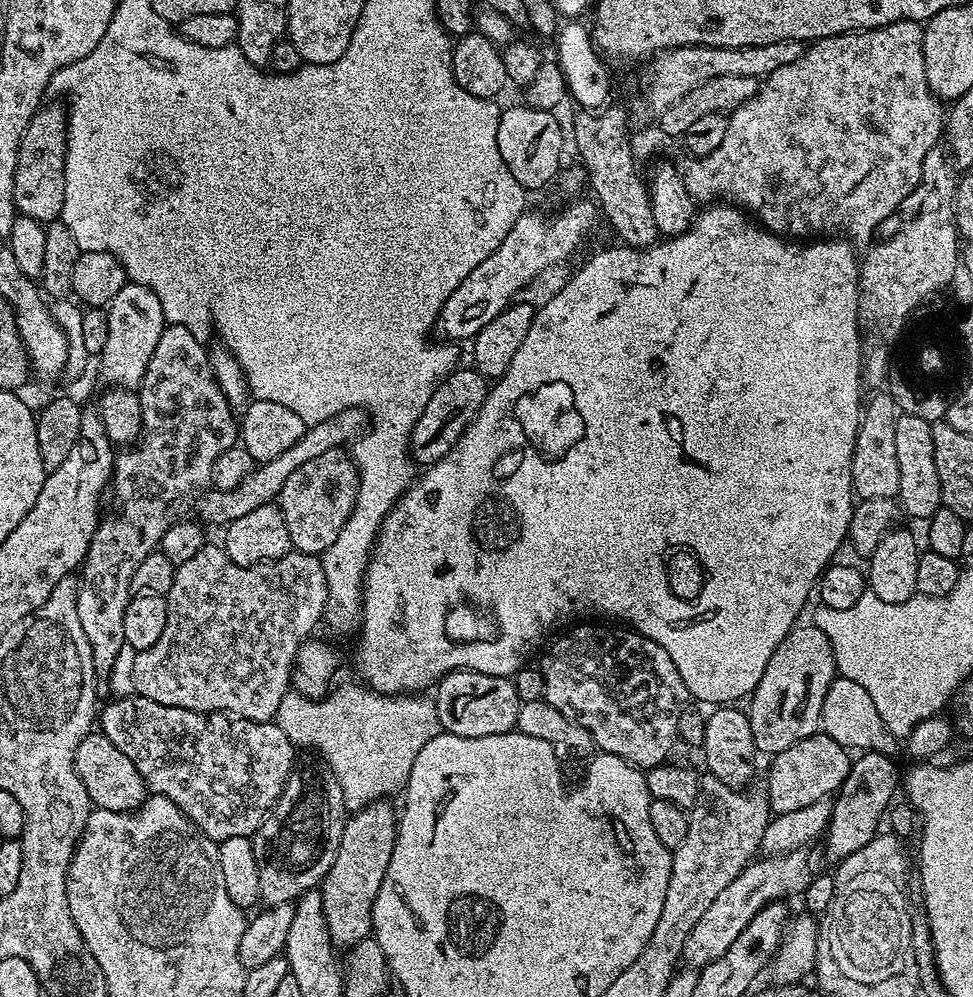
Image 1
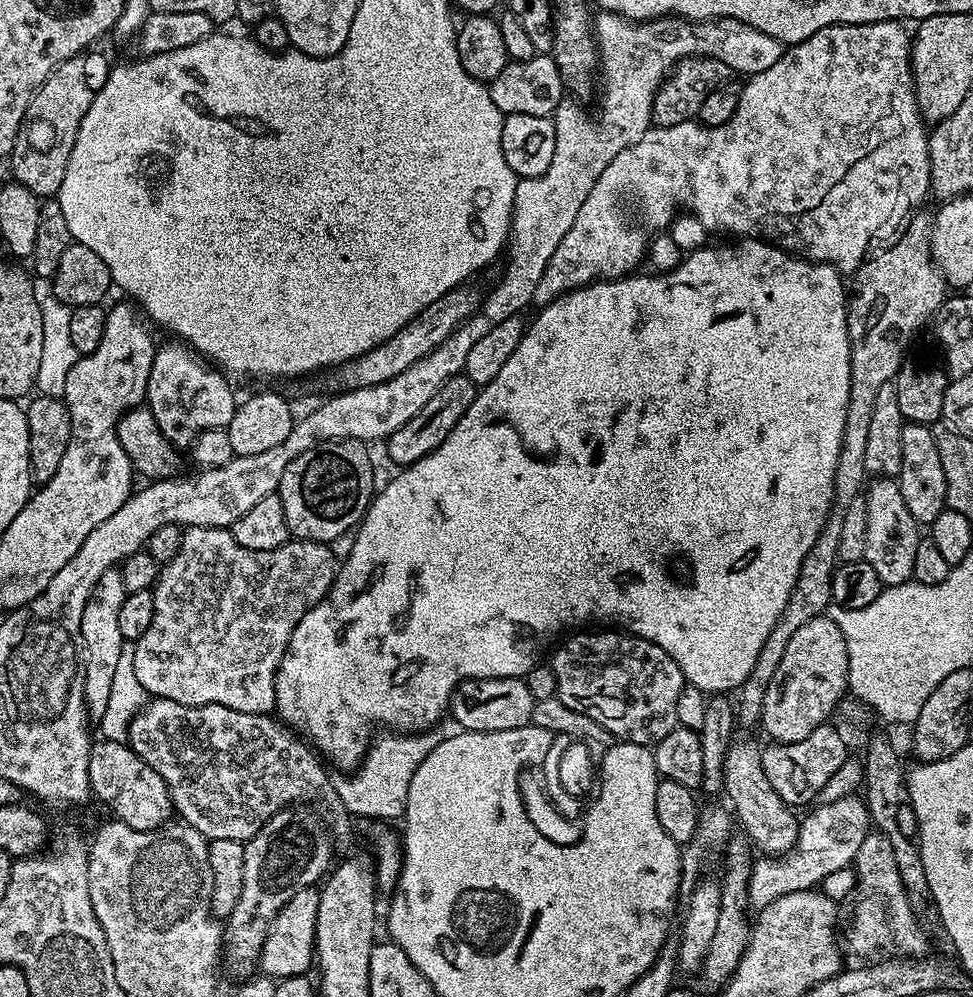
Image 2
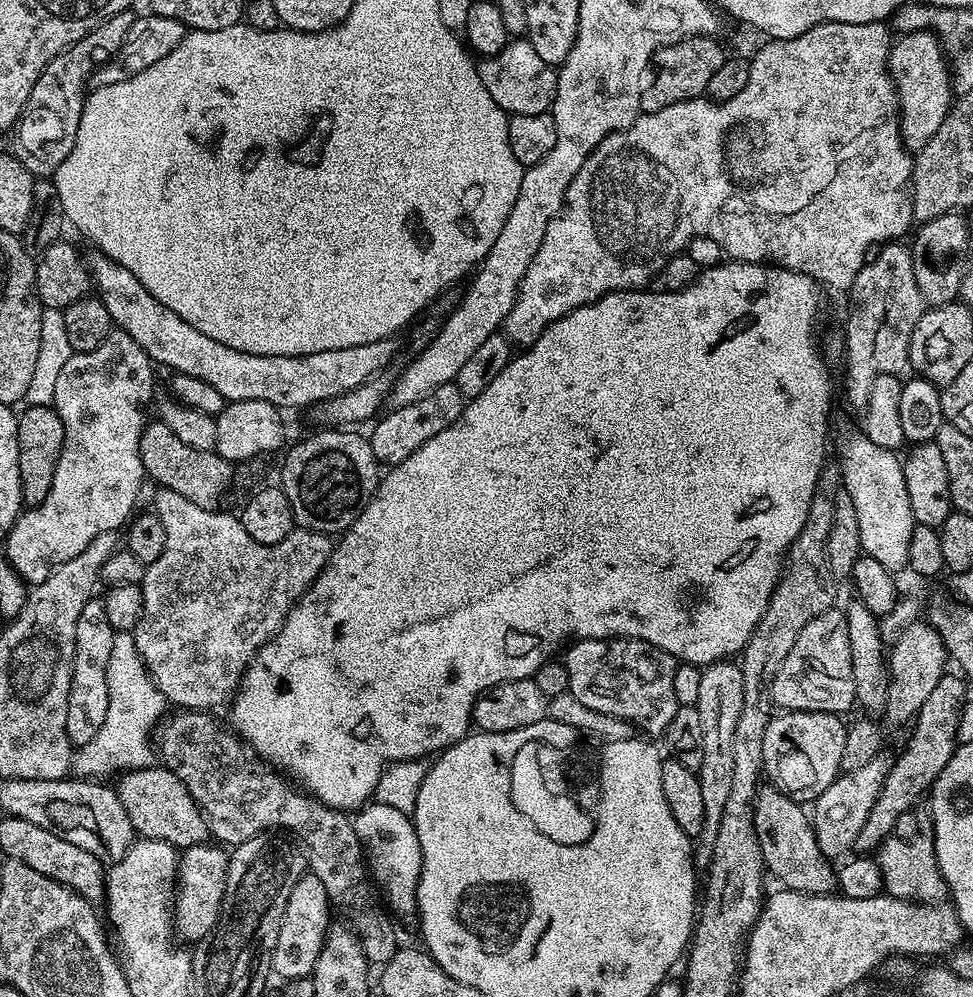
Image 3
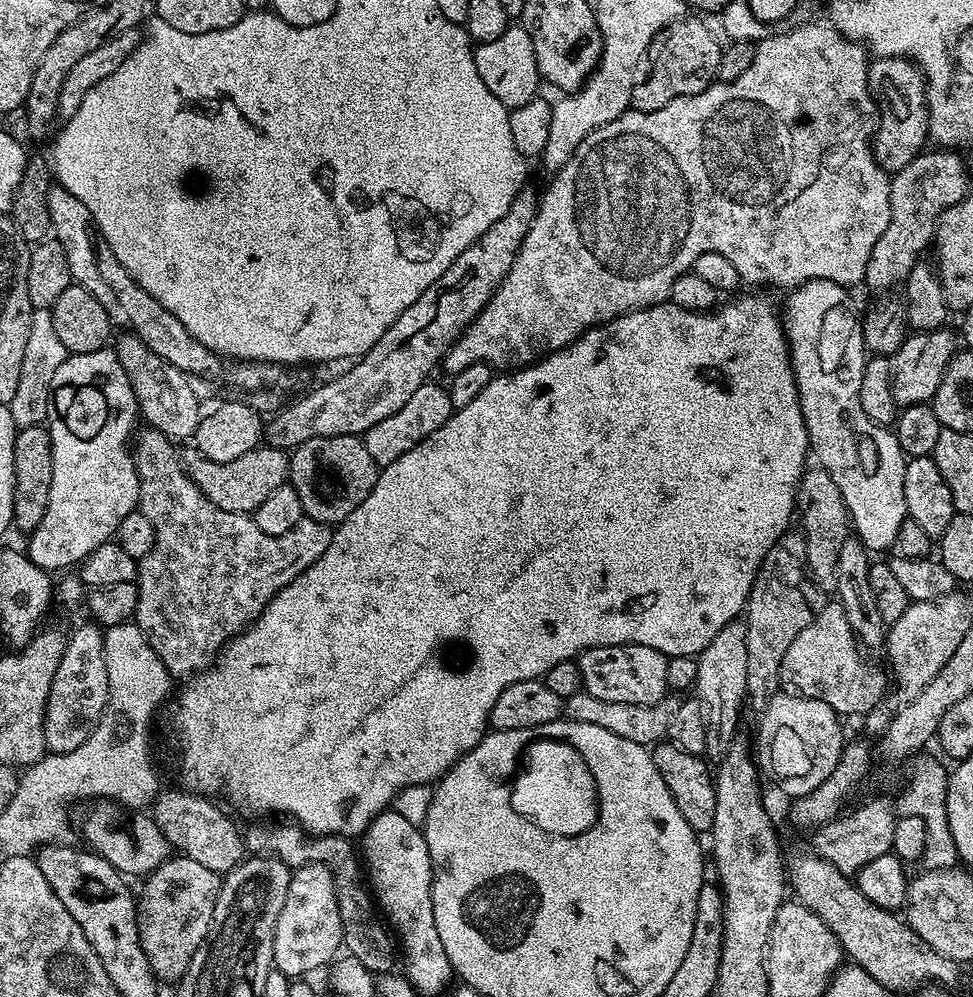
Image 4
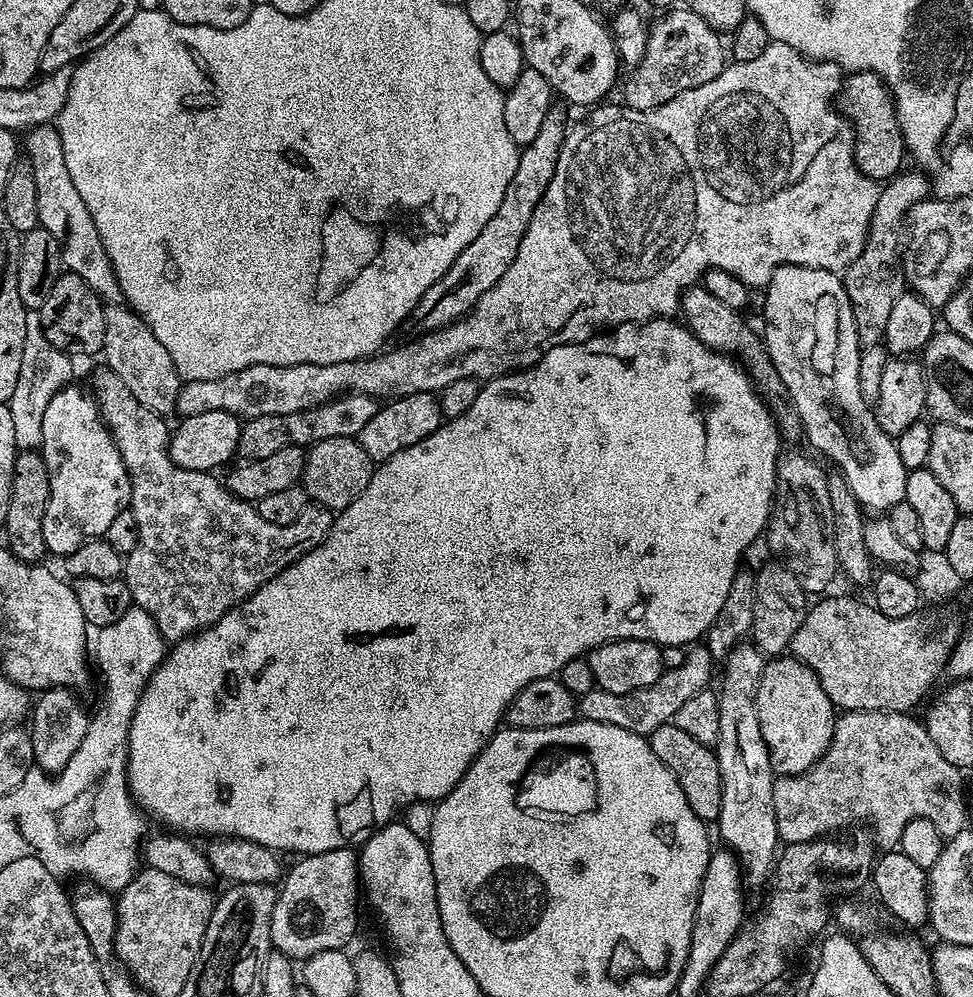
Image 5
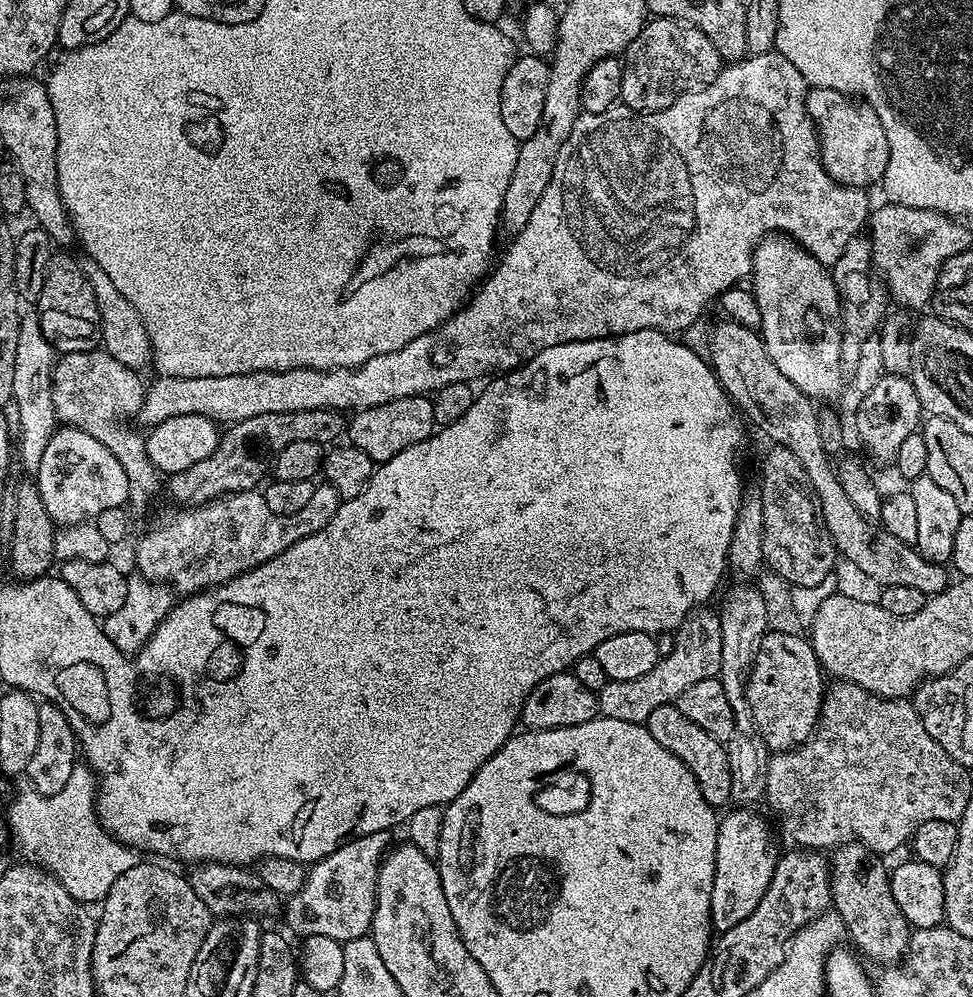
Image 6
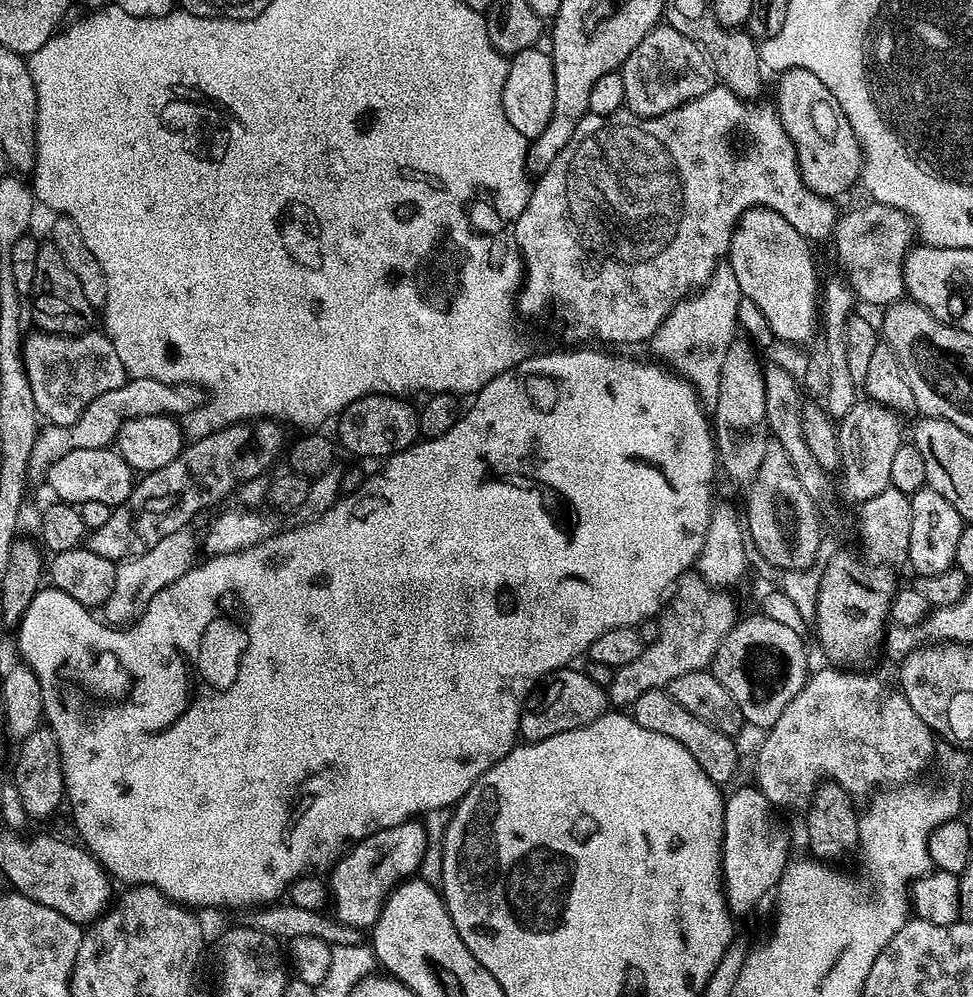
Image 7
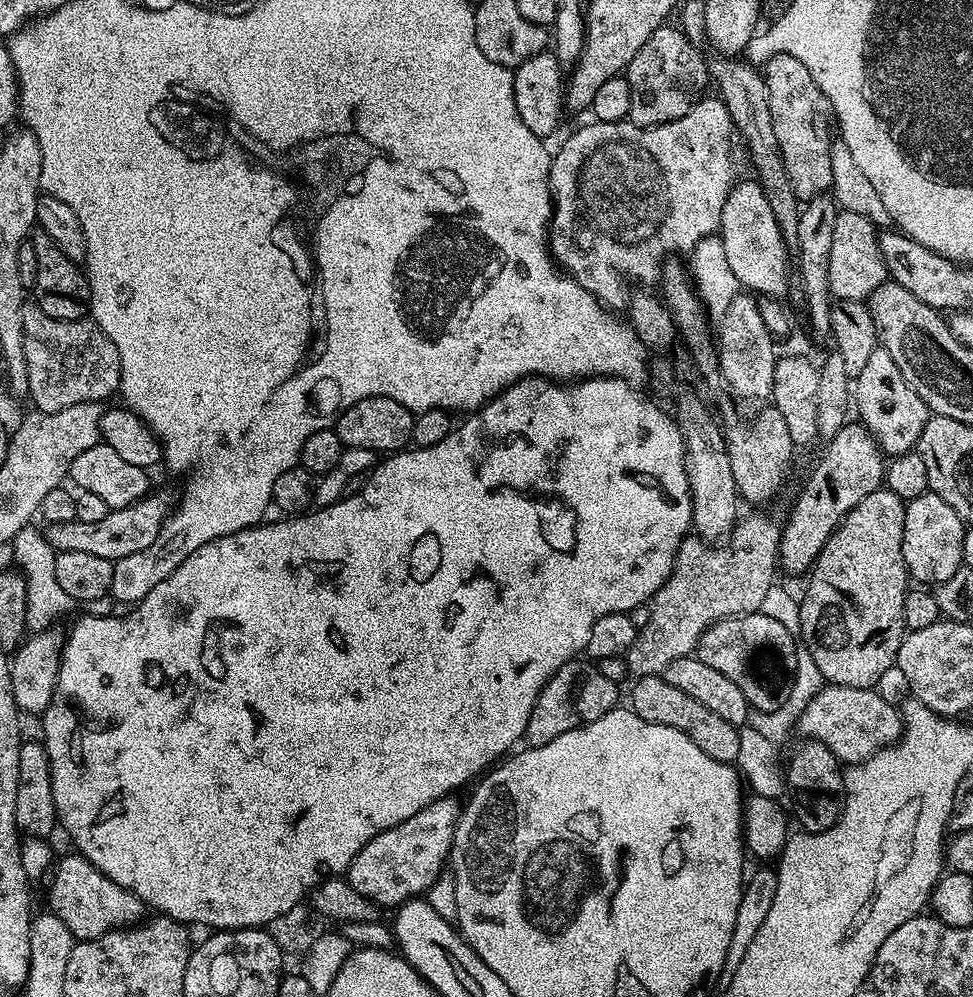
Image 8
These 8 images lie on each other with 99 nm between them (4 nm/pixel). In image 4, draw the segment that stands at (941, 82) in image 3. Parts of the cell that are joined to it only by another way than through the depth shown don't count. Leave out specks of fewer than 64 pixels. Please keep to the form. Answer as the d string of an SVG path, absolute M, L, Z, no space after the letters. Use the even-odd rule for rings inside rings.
M893 56L890 62L872 62L868 66L868 89L878 99L878 127L872 152L885 172L898 173L925 151L930 140L924 72L905 56Z

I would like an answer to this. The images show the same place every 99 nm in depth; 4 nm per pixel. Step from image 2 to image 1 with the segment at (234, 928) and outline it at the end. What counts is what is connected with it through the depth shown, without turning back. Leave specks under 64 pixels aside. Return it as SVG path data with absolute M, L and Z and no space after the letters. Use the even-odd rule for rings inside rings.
M323 762L302 764L293 767L287 782L284 783L284 792L264 817L260 829L251 837L254 858L258 860L259 903L264 906L290 904L300 893L313 891L330 870L334 854L338 854L338 842L342 842L346 809L342 798L342 786L338 786L338 778Z

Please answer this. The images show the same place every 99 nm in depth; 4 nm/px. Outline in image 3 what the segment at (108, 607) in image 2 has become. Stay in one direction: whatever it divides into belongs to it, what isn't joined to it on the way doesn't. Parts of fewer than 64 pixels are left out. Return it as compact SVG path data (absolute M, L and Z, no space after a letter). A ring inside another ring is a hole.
M93 598L82 606L82 614L76 627L76 653L74 654L74 670L70 678L70 698L66 706L66 734L73 746L90 742L102 730L102 722L106 722L106 706L108 705L108 687L106 686L106 665L110 662L110 649L114 646L116 631L106 618L106 606L103 599Z

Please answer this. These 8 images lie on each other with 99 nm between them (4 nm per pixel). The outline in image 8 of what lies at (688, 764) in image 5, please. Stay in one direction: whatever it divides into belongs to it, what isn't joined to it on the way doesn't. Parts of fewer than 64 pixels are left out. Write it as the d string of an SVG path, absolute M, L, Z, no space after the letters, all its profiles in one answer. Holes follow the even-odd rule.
M663 675L642 676L635 683L636 685L632 688L630 710L638 714L638 718L662 726L674 726L676 730L682 730L682 734L689 736L694 744L706 754L710 754L716 760L721 760L723 764L735 765L738 758L740 734L740 728L737 725L718 718L714 710L702 706L702 702L698 702L695 698L690 698L690 694L685 694L682 690L677 690L675 686L670 686L670 682L666 682Z

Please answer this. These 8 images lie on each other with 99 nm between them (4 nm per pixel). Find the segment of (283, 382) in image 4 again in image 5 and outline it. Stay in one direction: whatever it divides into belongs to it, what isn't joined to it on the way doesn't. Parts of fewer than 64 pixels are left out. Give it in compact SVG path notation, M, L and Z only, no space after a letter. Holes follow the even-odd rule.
M40 124L37 128L29 128L23 137L22 148L23 151L24 148L28 151L25 152L26 159L34 170L34 183L38 185L40 227L50 230L50 234L58 238L63 267L78 274L78 278L82 278L82 282L86 282L86 286L90 286L90 290L94 290L101 301L119 301L122 295L114 266L110 262L110 254L106 254L106 246L102 246L98 226L94 226L94 218L90 218L90 210L86 210L82 194L78 194L74 181L70 179L70 170L66 170L66 154L62 154L59 127Z

